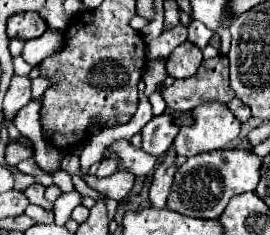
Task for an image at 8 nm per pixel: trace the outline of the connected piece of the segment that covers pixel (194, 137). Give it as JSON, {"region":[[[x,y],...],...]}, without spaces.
{"region":[[[200,103],[192,111],[192,125],[180,129],[174,139],[178,155],[192,157],[214,149],[224,149],[240,133],[240,121],[224,103]]]}

